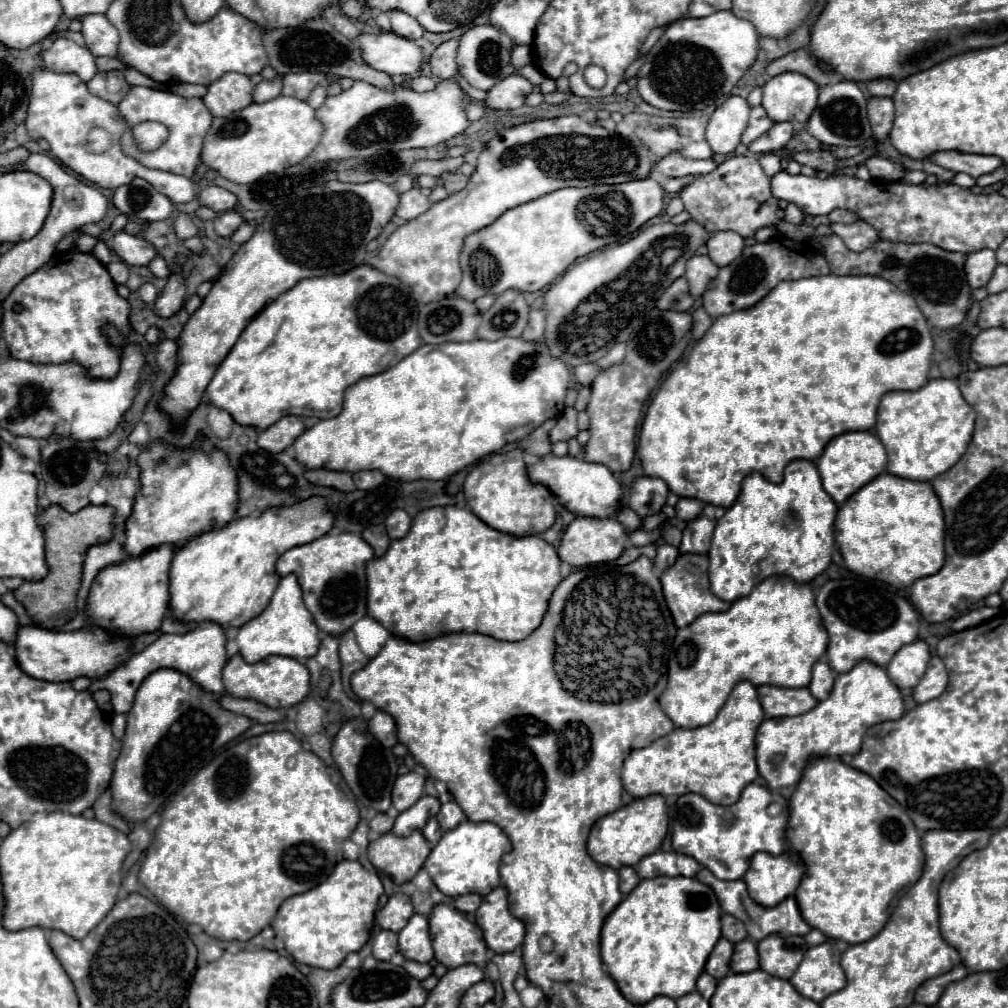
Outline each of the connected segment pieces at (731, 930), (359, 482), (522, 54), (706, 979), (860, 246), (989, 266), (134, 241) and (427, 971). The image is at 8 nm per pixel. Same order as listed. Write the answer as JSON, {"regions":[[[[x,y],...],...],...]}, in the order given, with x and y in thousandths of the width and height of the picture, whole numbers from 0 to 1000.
{"regions":[[[[717,907],[715,909],[715,929],[731,937],[741,931],[741,923],[737,921],[735,913],[729,913],[725,907]]],[[[356,466],[350,470],[350,478],[356,486],[364,486],[364,484],[374,484],[376,480],[380,480],[382,472],[376,466]]],[[[511,46],[511,48],[509,48],[509,52],[507,52],[507,62],[509,62],[511,65],[527,63],[527,62],[529,62],[527,48],[525,48],[525,46]]],[[[697,964],[697,966],[691,970],[691,984],[693,984],[699,992],[703,992],[703,990],[707,988],[709,980],[711,980],[711,972],[709,972],[705,966]]],[[[848,218],[846,222],[824,222],[824,228],[838,240],[846,250],[854,250],[872,238],[872,232],[858,218]]],[[[977,246],[977,248],[963,250],[959,254],[959,260],[957,260],[957,272],[959,272],[961,284],[965,288],[977,284],[985,272],[987,264],[989,264],[989,256],[987,256],[985,248]]],[[[126,230],[114,232],[108,240],[108,248],[128,264],[146,264],[154,256],[154,246],[146,238]]],[[[402,952],[400,960],[404,960],[404,964],[408,964],[408,968],[412,968],[414,972],[422,972],[424,968],[430,966],[430,960],[426,956],[418,956],[418,954],[410,954],[410,952]]]]}

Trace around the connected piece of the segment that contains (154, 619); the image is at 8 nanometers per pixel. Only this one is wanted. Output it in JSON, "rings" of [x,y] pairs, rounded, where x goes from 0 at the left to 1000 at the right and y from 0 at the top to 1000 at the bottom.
{"rings":[[[160,540],[140,552],[126,554],[120,560],[104,562],[90,579],[86,599],[88,619],[114,625],[114,629],[122,631],[158,625],[160,615],[168,607],[168,562],[172,550],[174,544],[170,540]]]}

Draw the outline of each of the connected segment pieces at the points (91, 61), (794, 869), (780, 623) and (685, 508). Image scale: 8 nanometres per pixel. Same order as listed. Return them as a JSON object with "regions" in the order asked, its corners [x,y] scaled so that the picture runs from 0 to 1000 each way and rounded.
{"regions":[[[[57,38],[57,40],[51,44],[51,48],[43,52],[43,65],[45,65],[45,67],[51,67],[53,71],[74,71],[82,81],[88,81],[88,79],[96,73],[94,56],[92,56],[86,48],[74,44],[74,42],[68,40],[68,38]]],[[[781,843],[773,849],[751,845],[745,851],[745,859],[737,873],[741,877],[741,885],[745,885],[745,891],[751,897],[765,899],[791,883],[797,865],[799,859],[789,845]]],[[[765,571],[765,573],[759,573],[751,583],[749,587],[745,587],[745,591],[741,593],[733,593],[725,599],[723,605],[719,607],[705,607],[705,609],[697,609],[693,611],[688,619],[684,619],[682,623],[676,623],[672,625],[672,631],[670,631],[670,637],[668,637],[668,643],[670,643],[670,651],[666,653],[664,657],[664,677],[662,677],[662,683],[660,687],[654,690],[654,698],[658,702],[658,706],[668,714],[668,718],[672,722],[691,722],[691,720],[697,720],[697,718],[703,718],[705,714],[709,714],[713,702],[719,698],[723,687],[727,685],[727,681],[735,675],[741,675],[749,681],[755,681],[755,679],[767,679],[767,681],[777,681],[777,683],[795,683],[795,681],[801,681],[805,677],[805,663],[807,659],[818,649],[820,645],[820,639],[822,639],[822,629],[820,625],[816,625],[816,615],[814,615],[814,609],[809,601],[809,589],[807,589],[807,583],[803,579],[793,579],[785,573],[779,573],[777,579],[773,579],[773,571]]],[[[674,494],[674,498],[670,500],[672,514],[676,516],[686,516],[686,512],[693,512],[693,504],[697,504],[697,500],[689,494]]]]}

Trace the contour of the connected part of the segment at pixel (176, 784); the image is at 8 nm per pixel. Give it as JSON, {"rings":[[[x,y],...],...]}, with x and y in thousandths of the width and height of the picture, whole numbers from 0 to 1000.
{"rings":[[[172,663],[154,665],[138,681],[132,704],[126,708],[126,724],[110,772],[112,806],[122,808],[126,815],[146,813],[195,764],[205,760],[219,740],[239,730],[247,720],[249,714],[217,702],[215,690],[197,683],[186,669]]]}

